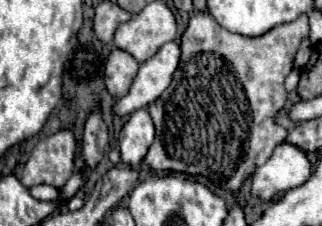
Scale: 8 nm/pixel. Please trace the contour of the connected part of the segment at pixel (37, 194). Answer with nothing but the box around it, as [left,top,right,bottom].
[30,184,58,202]

